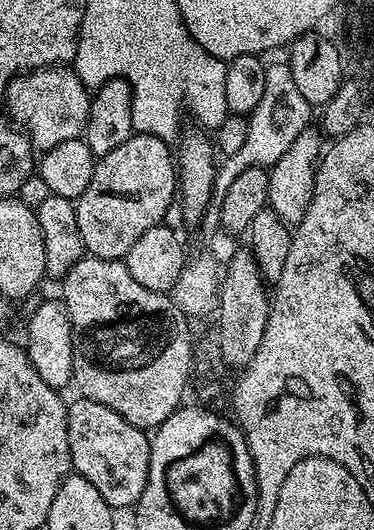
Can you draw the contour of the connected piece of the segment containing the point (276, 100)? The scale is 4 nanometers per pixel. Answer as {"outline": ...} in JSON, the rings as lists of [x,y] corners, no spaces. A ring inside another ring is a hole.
{"outline":[[[268,64],[265,71],[265,92],[261,95],[261,103],[257,103],[257,107],[247,117],[245,143],[241,151],[237,151],[237,155],[223,157],[221,164],[216,168],[214,196],[219,199],[223,197],[226,189],[232,186],[233,179],[246,168],[275,165],[292,146],[297,135],[308,129],[312,122],[311,113],[313,106],[302,97],[297,82],[293,80],[290,64]]]}

